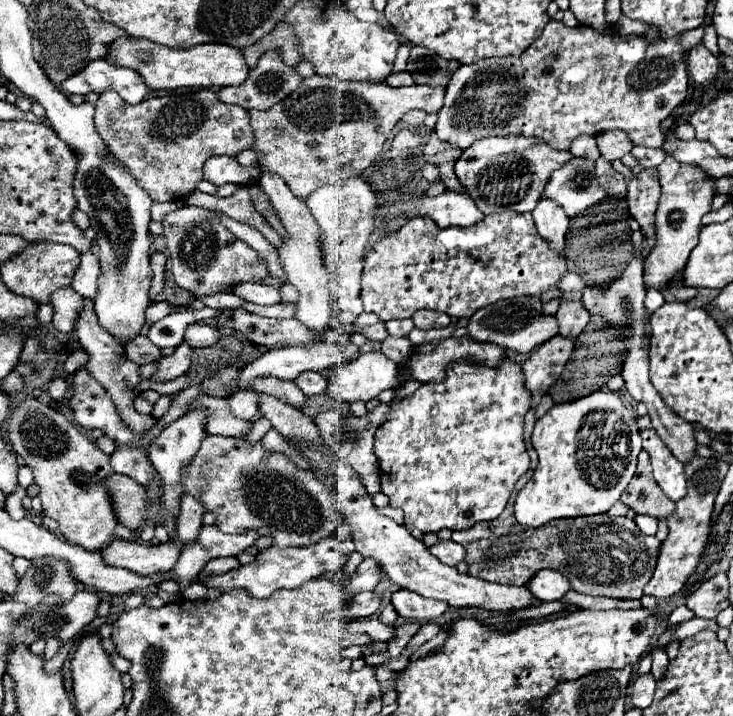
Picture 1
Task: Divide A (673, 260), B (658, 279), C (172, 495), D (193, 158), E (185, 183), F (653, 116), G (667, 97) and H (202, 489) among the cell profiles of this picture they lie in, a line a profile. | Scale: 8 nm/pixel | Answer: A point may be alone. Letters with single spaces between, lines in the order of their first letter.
A B
C
D E
F G
H

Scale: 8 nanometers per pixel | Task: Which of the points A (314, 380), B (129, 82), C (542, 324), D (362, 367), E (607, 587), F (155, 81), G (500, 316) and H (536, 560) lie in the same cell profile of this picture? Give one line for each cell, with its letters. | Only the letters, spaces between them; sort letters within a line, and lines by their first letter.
A
B
C G
D
E H
F

